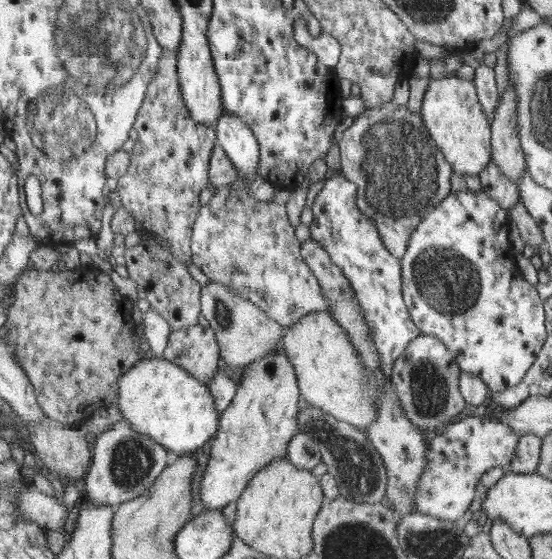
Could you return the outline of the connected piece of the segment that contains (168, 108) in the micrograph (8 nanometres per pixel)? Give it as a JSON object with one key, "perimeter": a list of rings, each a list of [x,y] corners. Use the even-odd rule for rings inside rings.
{"perimeter":[[[163,48],[159,74],[148,86],[147,100],[134,128],[138,140],[130,154],[127,174],[118,179],[116,192],[139,226],[153,231],[169,244],[175,257],[186,266],[192,261],[194,225],[202,210],[201,192],[210,187],[210,164],[218,140],[216,124],[203,125],[191,117],[179,82],[178,56]]]}

